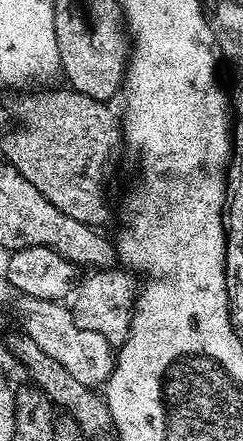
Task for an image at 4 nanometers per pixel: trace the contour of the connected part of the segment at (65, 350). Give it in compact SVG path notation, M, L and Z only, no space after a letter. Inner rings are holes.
M26 296L21 302L22 332L29 335L39 349L63 365L73 378L85 385L99 387L108 382L116 363L116 354L114 346L105 337L77 327L70 308L58 300Z

